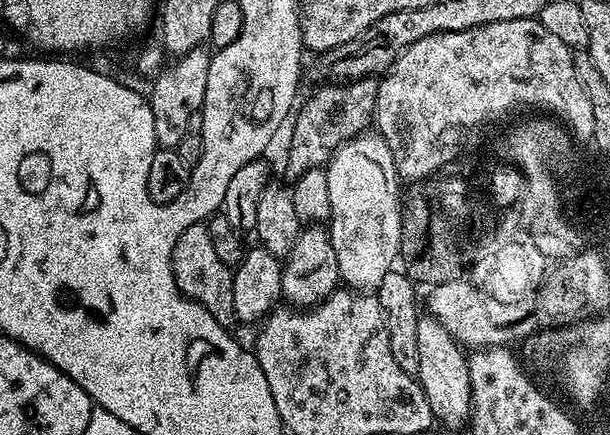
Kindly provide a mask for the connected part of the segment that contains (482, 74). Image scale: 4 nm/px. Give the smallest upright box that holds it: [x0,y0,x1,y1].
[374,19,594,182]

